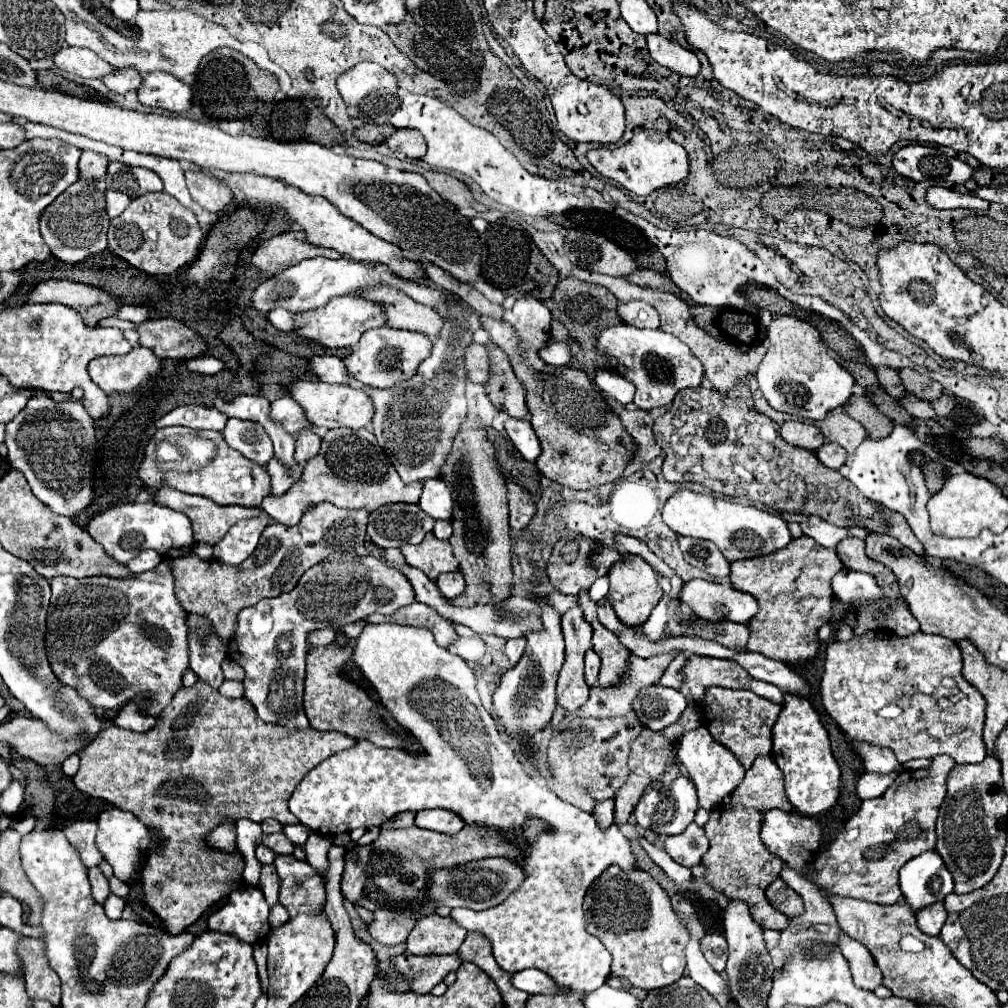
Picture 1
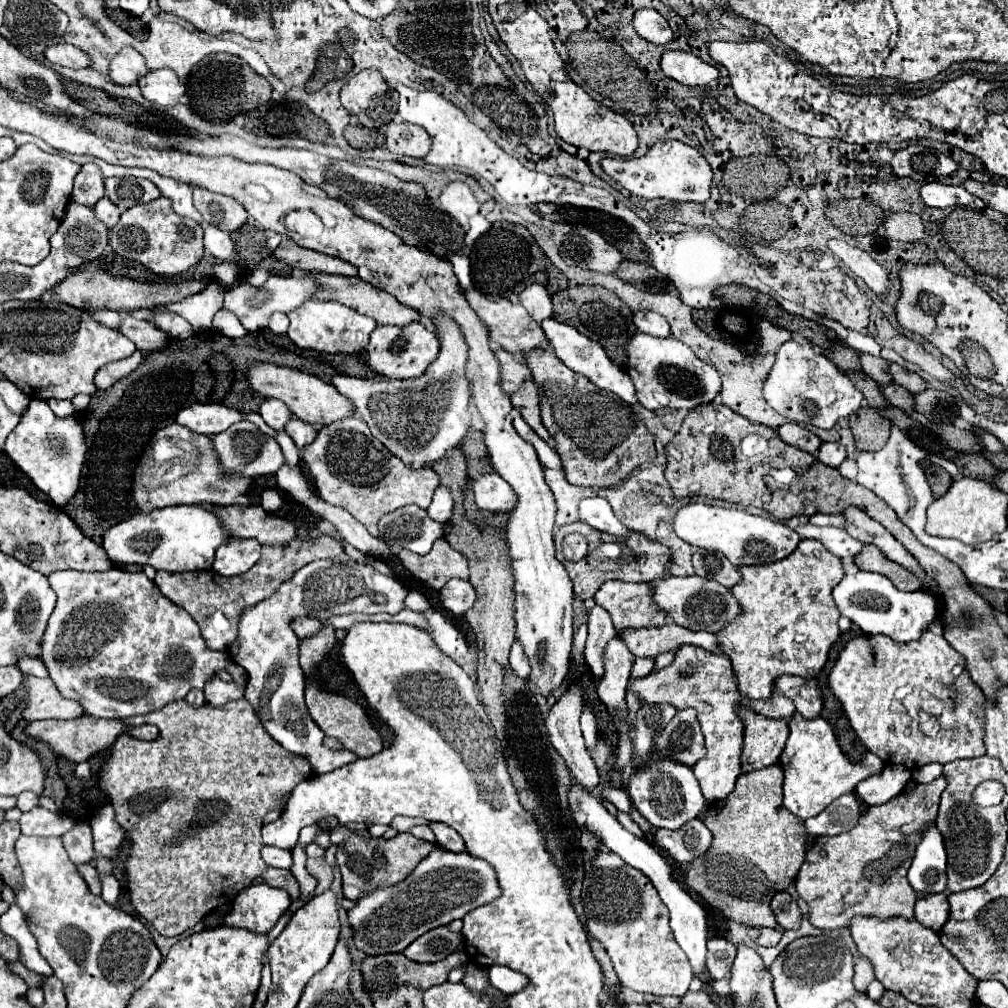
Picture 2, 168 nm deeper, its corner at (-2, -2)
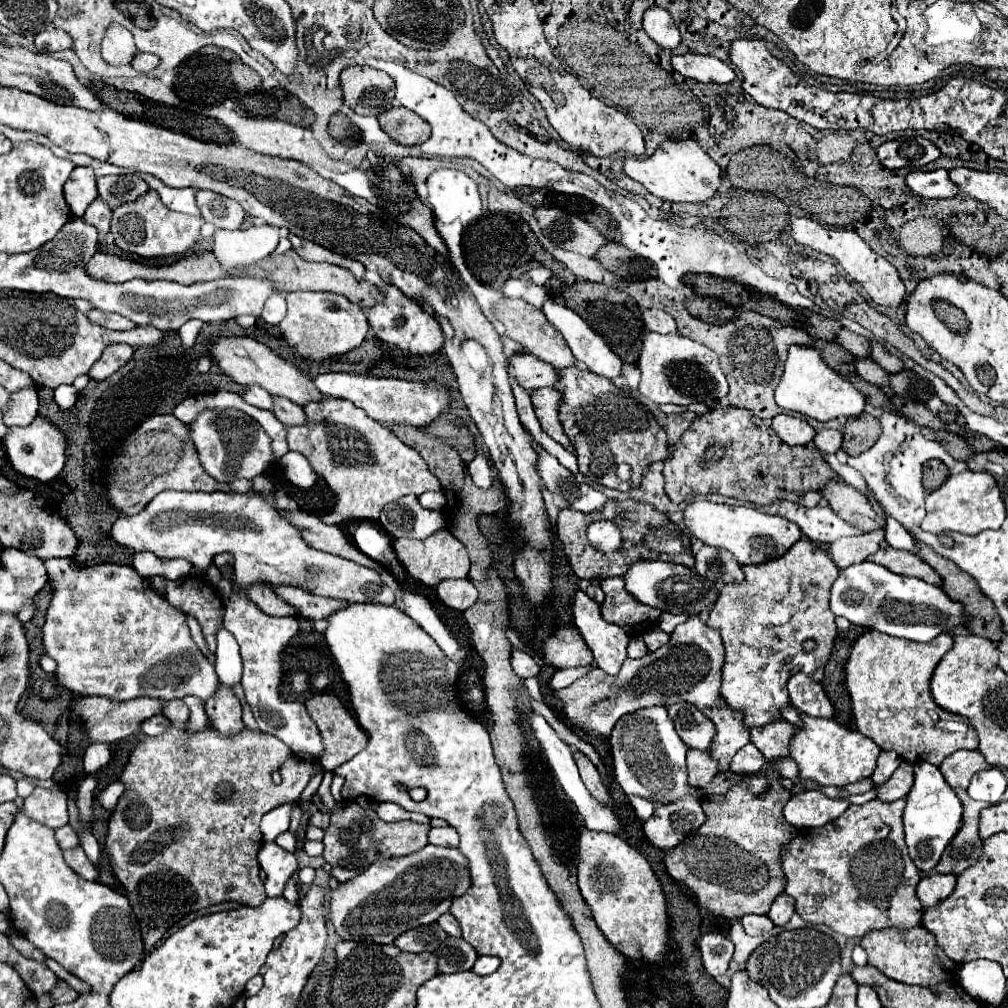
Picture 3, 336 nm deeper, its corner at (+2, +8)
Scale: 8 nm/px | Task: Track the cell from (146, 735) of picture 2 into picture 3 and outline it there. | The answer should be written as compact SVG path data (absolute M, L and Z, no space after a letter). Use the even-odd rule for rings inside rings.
M158 714L158 716L152 716L150 720L146 720L146 722L142 724L142 732L148 734L148 736L160 736L160 734L166 732L168 726L170 726L170 720L168 720L166 716Z

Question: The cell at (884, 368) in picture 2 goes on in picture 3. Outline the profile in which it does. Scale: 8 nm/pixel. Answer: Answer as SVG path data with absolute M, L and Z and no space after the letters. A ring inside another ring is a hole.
M840 328L836 342L840 342L852 356L870 356L870 340L850 332L848 328Z

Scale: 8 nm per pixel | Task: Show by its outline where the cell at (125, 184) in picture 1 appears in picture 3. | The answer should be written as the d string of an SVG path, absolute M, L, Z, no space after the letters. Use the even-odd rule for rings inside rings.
M134 174L98 178L98 194L112 210L136 200L144 192L148 192L148 184Z

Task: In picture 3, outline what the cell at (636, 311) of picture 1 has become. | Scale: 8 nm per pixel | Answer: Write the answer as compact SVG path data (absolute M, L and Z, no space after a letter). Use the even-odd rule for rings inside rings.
M646 310L644 312L644 324L648 330L658 332L658 334L670 334L676 332L676 322L670 314L662 310Z

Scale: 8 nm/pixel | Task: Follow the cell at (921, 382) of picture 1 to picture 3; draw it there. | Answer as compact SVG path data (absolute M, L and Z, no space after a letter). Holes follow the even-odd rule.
M872 342L870 358L872 358L874 362L878 362L878 364L880 364L886 372L890 372L890 374L896 374L896 372L900 372L900 370L904 368L902 360L900 360L898 356L890 354L886 348L882 348L882 344L878 344L878 342Z

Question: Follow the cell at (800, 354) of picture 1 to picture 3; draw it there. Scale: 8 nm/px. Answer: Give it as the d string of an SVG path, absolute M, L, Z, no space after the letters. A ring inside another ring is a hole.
M790 346L782 382L776 388L776 402L786 412L798 412L820 422L840 418L840 416L844 418L860 416L866 404L864 396L850 382L846 382L838 372L828 368L820 358L820 352L810 346Z

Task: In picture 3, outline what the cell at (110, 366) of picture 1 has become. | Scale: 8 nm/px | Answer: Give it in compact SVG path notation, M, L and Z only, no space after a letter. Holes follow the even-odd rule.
M114 344L110 348L106 348L100 356L100 360L90 368L90 378L92 380L106 380L108 376L112 376L120 366L124 366L130 356L134 354L134 350L126 344Z

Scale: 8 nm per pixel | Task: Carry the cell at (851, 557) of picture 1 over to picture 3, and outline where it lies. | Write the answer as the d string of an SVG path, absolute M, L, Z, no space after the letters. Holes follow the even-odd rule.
M886 540L880 544L880 550L876 554L872 554L868 560L870 562L878 562L880 566L888 568L894 574L900 574L900 576L916 576L916 578L920 578L924 582L942 586L942 578L938 576L938 572L934 568L930 568L920 556L916 556L912 552L896 550Z

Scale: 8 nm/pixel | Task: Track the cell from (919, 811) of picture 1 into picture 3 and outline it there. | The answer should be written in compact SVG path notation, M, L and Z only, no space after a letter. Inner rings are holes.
M870 800L862 806L850 806L842 816L838 816L834 822L828 822L822 828L808 828L808 830L800 830L796 834L794 840L790 840L790 844L784 848L782 852L782 870L786 876L786 894L792 896L796 900L796 912L802 916L804 922L808 924L826 924L830 926L834 932L844 934L848 938L856 938L862 940L866 934L870 934L872 930L882 930L882 928L898 928L898 930L910 930L922 924L922 916L924 916L924 908L916 896L916 884L920 882L920 870L914 866L914 862L908 856L908 848L904 842L904 828L902 828L902 808L904 808L906 800L896 800L896 802L880 802L880 800Z

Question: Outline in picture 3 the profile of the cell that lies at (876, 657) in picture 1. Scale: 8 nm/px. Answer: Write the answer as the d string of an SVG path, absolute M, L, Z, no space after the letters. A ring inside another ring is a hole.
M876 630L860 636L846 662L846 686L852 698L858 732L874 740L882 750L892 750L912 764L924 760L940 766L946 756L960 748L978 750L974 728L965 724L962 716L942 712L928 690L938 660L952 644L952 636L936 636L926 644Z

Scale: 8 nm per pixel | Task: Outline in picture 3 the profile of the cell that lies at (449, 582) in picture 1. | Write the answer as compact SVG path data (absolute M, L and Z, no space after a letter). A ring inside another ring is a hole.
M464 578L464 580L442 580L436 586L436 592L448 608L454 608L460 612L468 610L478 600L478 590L474 588L474 584L468 578Z

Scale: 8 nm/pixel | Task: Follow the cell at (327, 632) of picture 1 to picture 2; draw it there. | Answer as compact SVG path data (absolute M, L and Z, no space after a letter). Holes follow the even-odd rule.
M298 618L296 622L292 622L292 628L294 628L298 638L310 638L310 636L320 632L322 622L314 620L314 618Z

